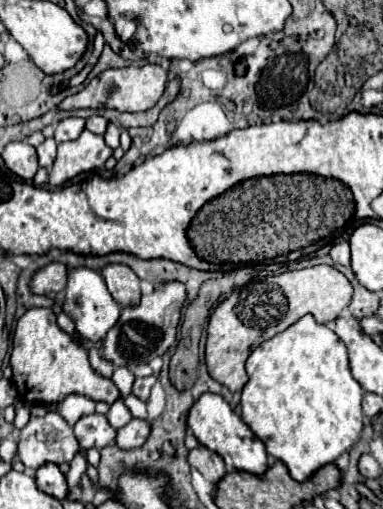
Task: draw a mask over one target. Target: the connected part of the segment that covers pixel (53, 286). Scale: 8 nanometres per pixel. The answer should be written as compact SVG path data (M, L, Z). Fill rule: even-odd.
M51 263L33 275L31 289L33 289L33 293L39 293L39 295L59 293L61 289L65 289L65 281L67 281L65 265Z

